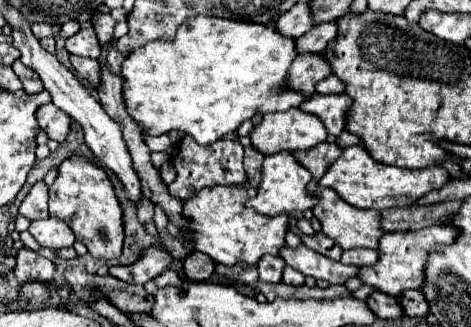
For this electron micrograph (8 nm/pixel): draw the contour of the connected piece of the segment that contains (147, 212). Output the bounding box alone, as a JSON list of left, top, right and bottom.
[137,199,153,223]

